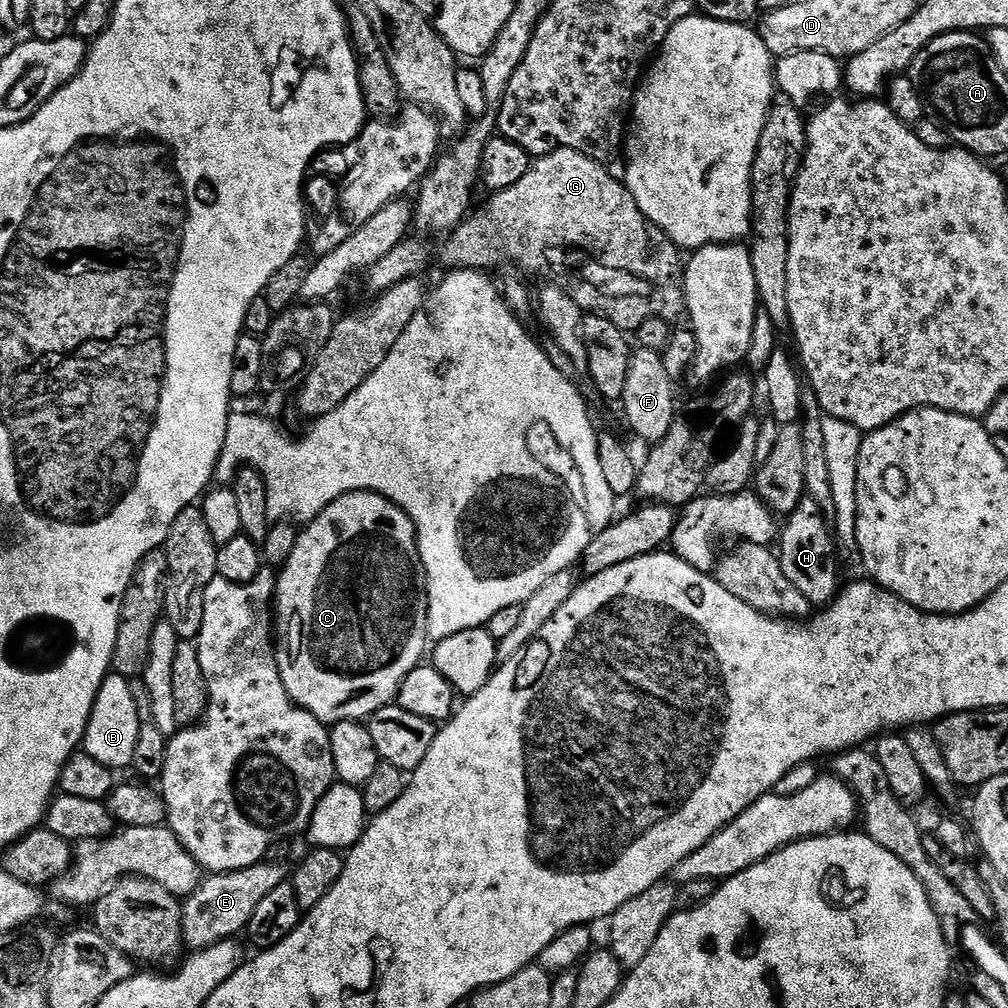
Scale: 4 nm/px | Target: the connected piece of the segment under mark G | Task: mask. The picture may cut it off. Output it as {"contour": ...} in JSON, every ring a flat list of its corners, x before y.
{"contour":[[555,148,539,157,517,184,495,193,491,199,481,216,469,215,441,243,445,243,440,248,440,260,445,269,489,270,509,260,532,276,562,284,585,313,605,317,629,334,650,318,662,318,676,324,685,317,687,308,681,249,658,225,650,222,646,214,642,214,627,186,611,176,597,160,578,150]]}

